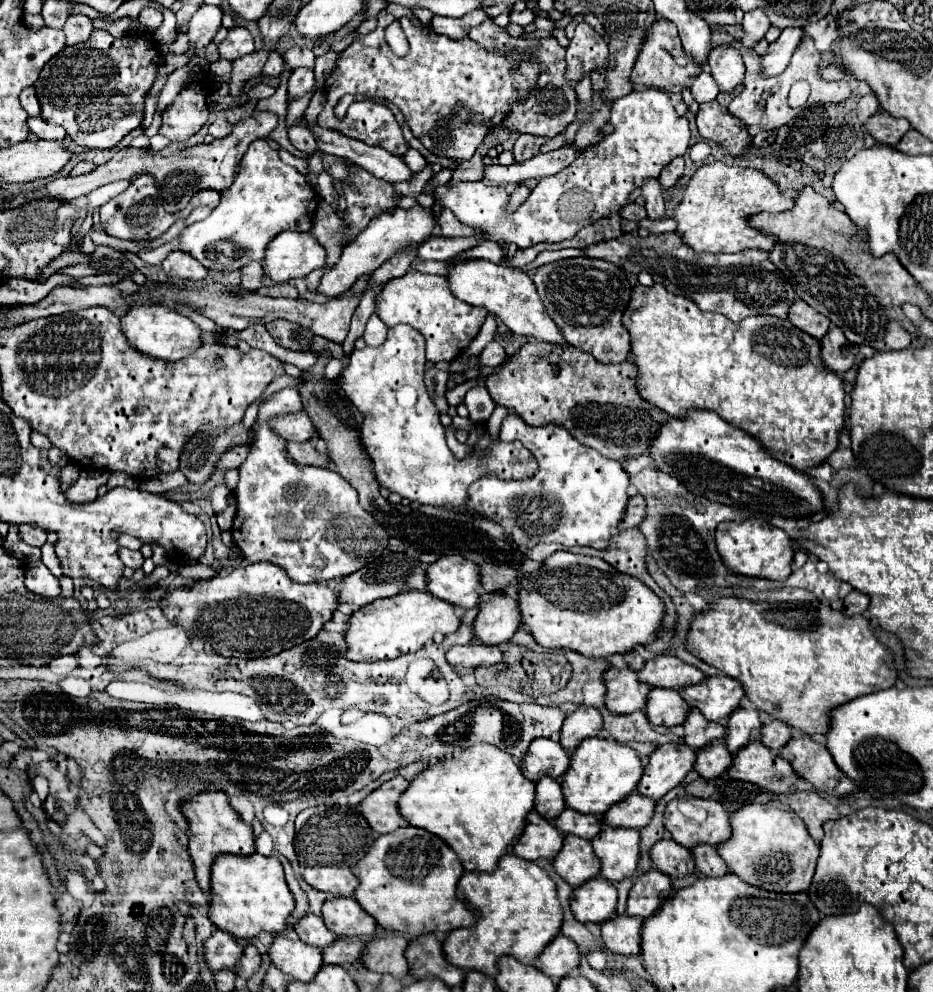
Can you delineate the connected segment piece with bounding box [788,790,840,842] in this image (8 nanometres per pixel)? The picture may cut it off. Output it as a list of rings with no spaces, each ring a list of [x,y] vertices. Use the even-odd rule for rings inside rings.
[[[814,790],[810,792],[796,792],[788,796],[788,806],[802,818],[806,824],[810,836],[820,842],[824,836],[822,824],[826,820],[836,820],[840,818],[840,812],[836,806],[832,806],[828,800],[818,796]]]

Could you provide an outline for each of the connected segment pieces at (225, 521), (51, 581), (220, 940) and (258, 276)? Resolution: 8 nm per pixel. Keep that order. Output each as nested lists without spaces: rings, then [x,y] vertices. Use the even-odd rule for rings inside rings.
[[[228,504],[226,512],[222,512],[222,514],[218,514],[218,516],[216,516],[216,518],[218,518],[218,526],[220,526],[220,530],[222,530],[222,532],[226,532],[226,530],[230,530],[230,528],[232,528],[234,514],[236,514],[236,504]]]
[[[38,560],[32,562],[32,566],[28,566],[26,570],[26,588],[34,594],[46,596],[46,598],[54,598],[60,594],[60,582],[56,576],[52,576],[52,572]]]
[[[214,930],[212,936],[204,942],[204,958],[212,972],[234,968],[242,956],[242,944],[224,930]]]
[[[252,262],[242,270],[242,286],[248,290],[262,288],[262,278],[264,278],[264,270],[258,262]]]

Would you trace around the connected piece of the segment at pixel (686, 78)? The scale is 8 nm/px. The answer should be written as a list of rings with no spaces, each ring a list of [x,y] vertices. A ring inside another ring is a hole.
[[[658,20],[650,30],[648,36],[642,44],[642,52],[632,68],[630,80],[634,86],[644,84],[644,86],[652,86],[652,88],[660,88],[664,92],[674,92],[680,94],[684,88],[690,88],[694,78],[702,72],[702,66],[696,64],[692,60],[692,56],[688,56],[680,44],[680,36],[678,30],[672,22],[668,20]],[[688,64],[690,64],[690,74],[688,74]]]

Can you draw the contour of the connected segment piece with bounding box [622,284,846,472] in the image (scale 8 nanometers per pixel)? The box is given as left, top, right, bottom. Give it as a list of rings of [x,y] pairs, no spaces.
[[[654,284],[650,288],[646,286],[634,286],[632,290],[632,300],[628,302],[628,308],[624,312],[624,318],[622,318],[622,324],[624,328],[628,330],[630,334],[630,354],[634,358],[634,364],[638,366],[638,392],[640,396],[658,406],[662,412],[666,412],[668,416],[674,416],[674,418],[682,418],[686,414],[688,408],[700,408],[700,410],[712,410],[716,412],[724,422],[728,422],[730,426],[734,428],[740,428],[744,430],[746,434],[750,434],[752,438],[756,438],[772,456],[776,456],[780,462],[786,462],[790,464],[792,468],[798,468],[798,470],[808,470],[812,466],[818,466],[822,464],[838,446],[838,432],[840,432],[840,426],[844,426],[844,388],[842,388],[842,378],[830,370],[824,368],[822,364],[822,358],[820,358],[820,342],[812,336],[808,336],[806,332],[798,330],[790,320],[782,320],[782,318],[774,318],[774,316],[748,316],[740,322],[732,322],[728,320],[726,316],[720,316],[720,314],[714,314],[714,312],[702,312],[692,300],[686,300],[684,296],[674,296],[670,294],[662,284]]]

